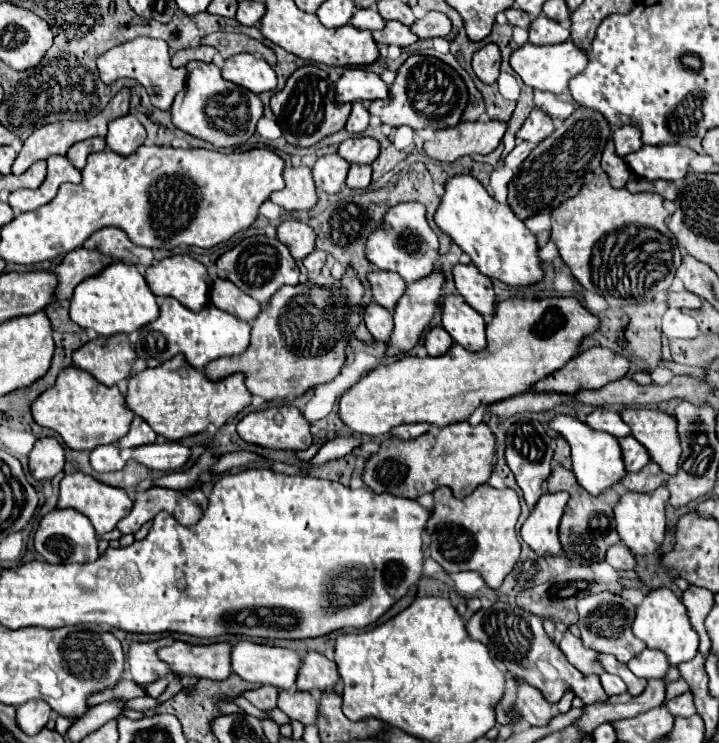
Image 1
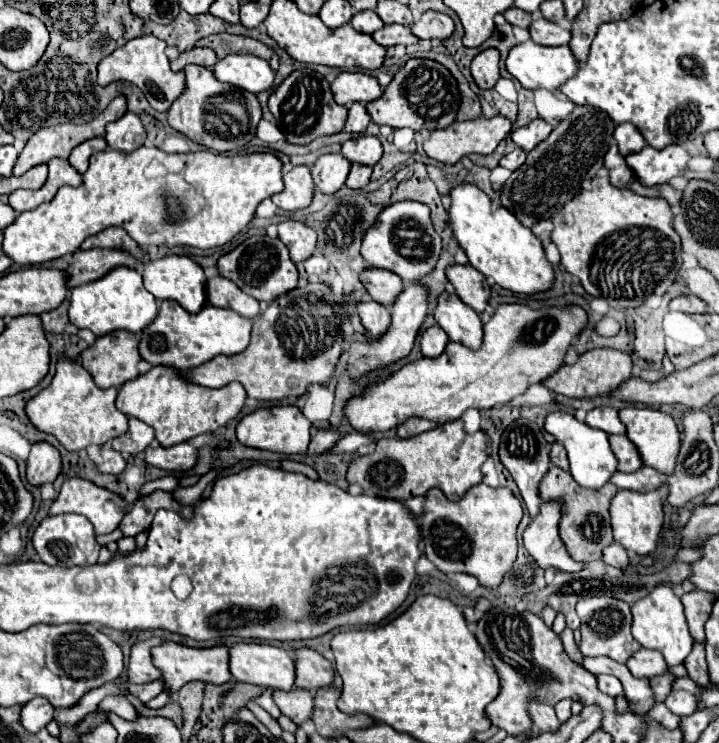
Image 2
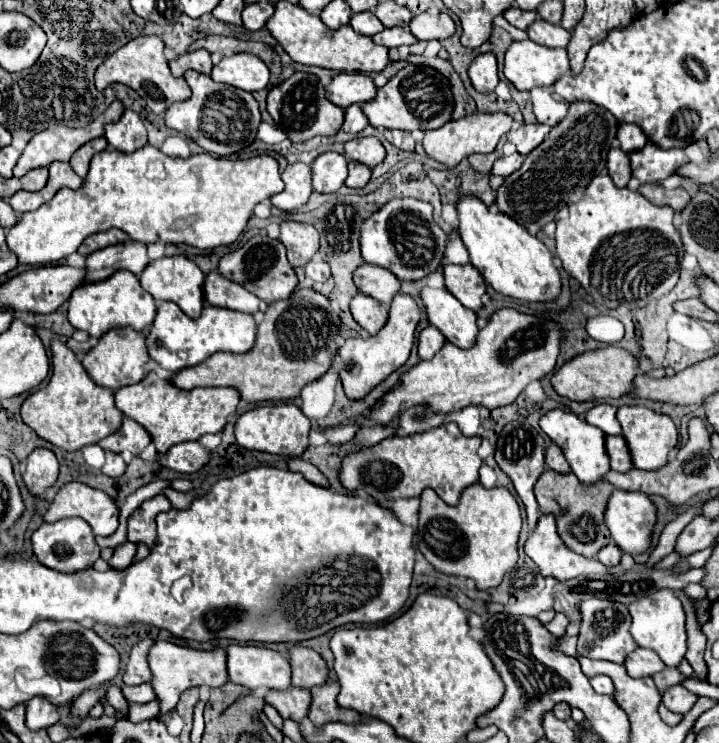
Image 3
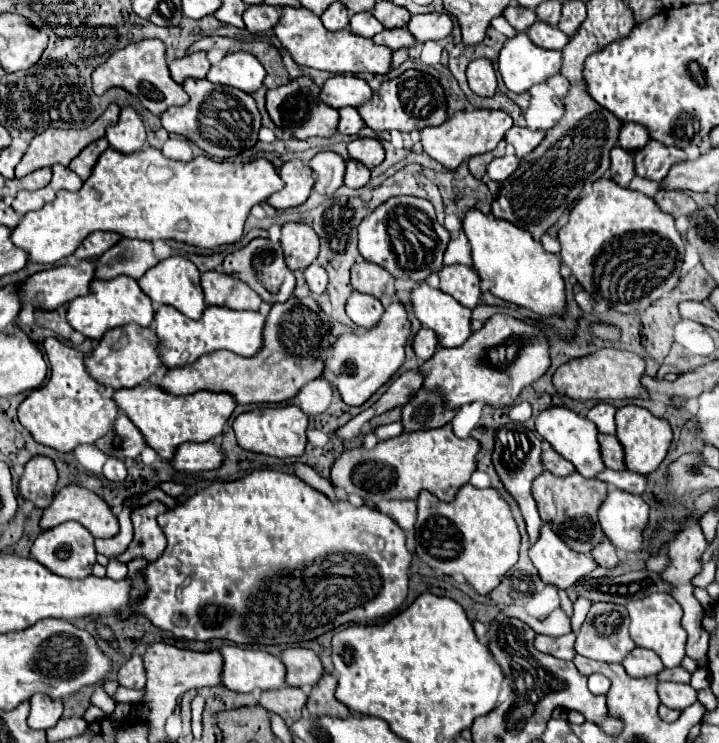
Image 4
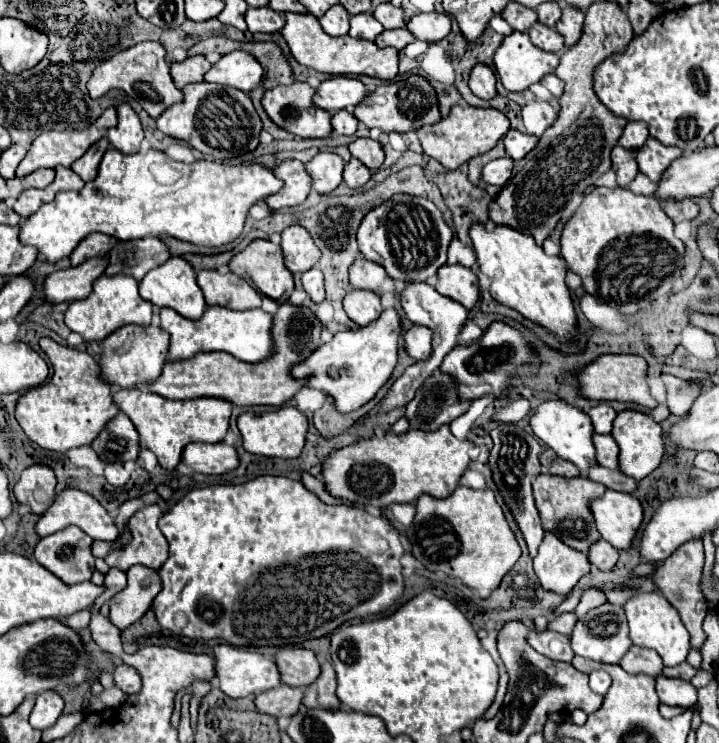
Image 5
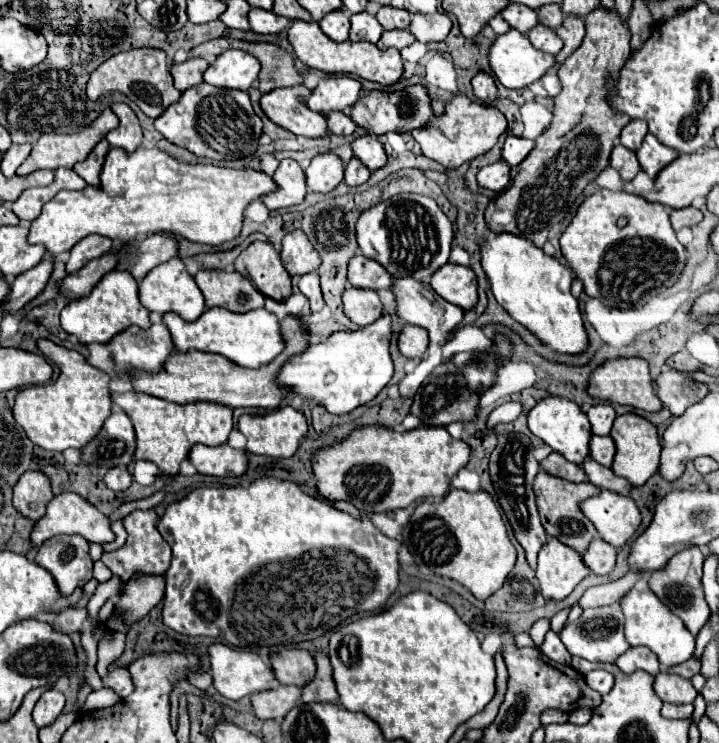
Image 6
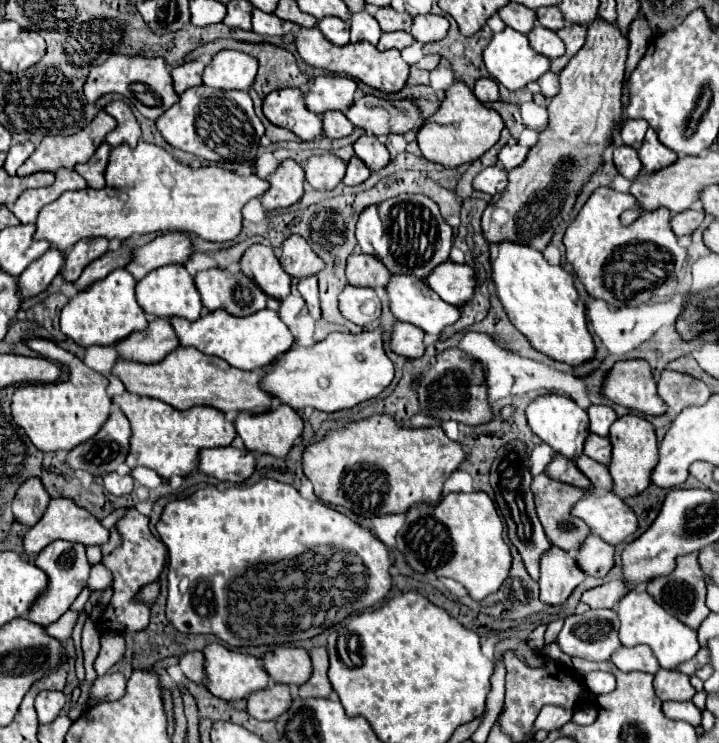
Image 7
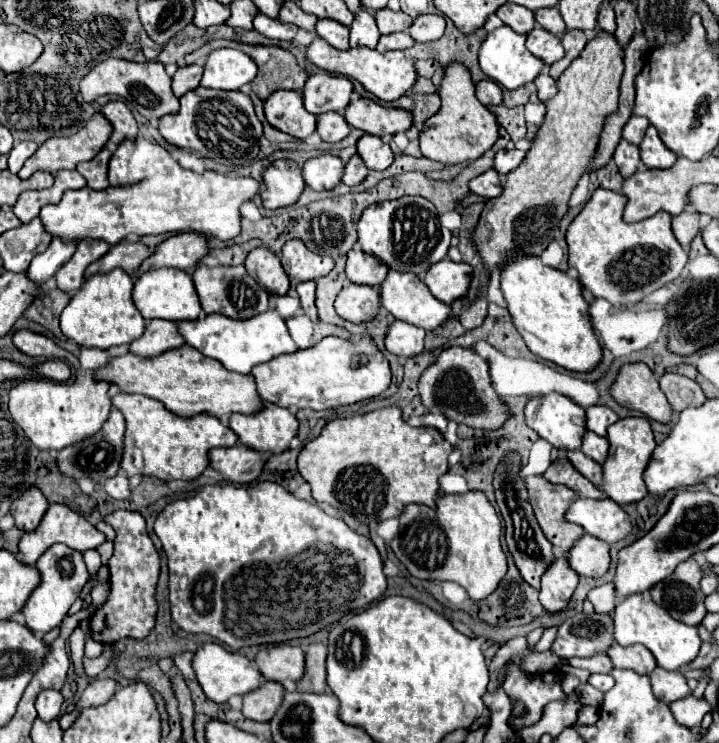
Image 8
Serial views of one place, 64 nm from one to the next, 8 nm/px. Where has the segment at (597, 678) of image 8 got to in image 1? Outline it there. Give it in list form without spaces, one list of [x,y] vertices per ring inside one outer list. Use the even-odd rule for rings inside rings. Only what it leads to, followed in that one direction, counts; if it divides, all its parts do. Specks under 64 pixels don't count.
[[[602,674],[600,676],[600,682],[602,682],[602,688],[608,696],[616,696],[616,694],[624,694],[626,692],[626,686],[622,684],[622,680],[618,676],[612,676],[612,674]]]

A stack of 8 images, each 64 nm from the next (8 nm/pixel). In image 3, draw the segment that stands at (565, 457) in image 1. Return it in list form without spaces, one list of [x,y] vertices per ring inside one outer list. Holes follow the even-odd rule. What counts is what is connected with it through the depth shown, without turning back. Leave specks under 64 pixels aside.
[[[554,444],[546,450],[546,466],[558,474],[568,474],[570,472],[570,464],[568,460],[564,458],[564,454],[560,452],[560,448],[556,448]]]

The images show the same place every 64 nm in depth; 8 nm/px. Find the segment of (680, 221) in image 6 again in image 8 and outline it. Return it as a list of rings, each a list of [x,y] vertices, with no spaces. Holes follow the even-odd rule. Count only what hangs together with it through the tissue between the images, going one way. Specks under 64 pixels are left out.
[[[682,212],[672,218],[674,236],[682,246],[690,246],[696,234],[700,232],[700,214],[698,212]]]

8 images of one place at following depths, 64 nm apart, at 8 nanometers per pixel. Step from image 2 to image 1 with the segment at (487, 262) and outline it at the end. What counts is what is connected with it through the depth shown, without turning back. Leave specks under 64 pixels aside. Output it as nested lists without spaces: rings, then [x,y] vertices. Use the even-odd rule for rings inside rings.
[[[466,174],[450,178],[434,220],[472,258],[472,264],[484,276],[508,286],[532,286],[544,278],[536,236],[516,218],[508,204],[496,202],[476,178]]]

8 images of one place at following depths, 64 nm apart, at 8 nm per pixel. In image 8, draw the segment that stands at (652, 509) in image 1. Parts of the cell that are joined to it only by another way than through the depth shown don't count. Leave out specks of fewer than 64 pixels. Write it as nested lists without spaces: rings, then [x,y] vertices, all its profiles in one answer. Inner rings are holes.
[[[576,498],[566,512],[566,520],[582,526],[584,532],[608,544],[622,540],[632,530],[628,514],[618,504],[612,504],[608,498],[606,500]]]

